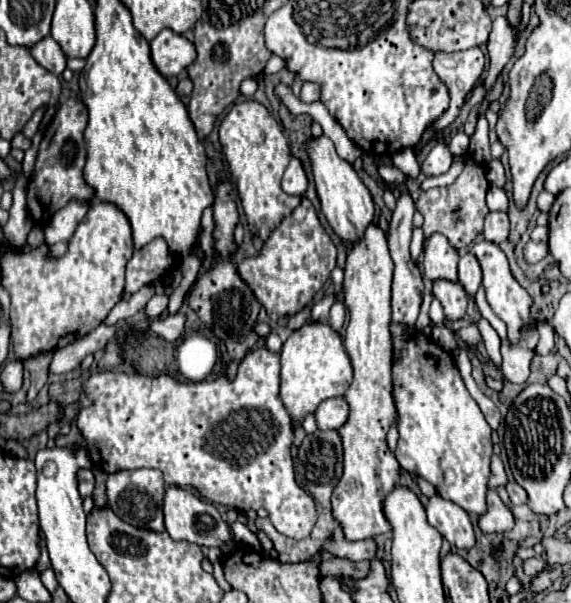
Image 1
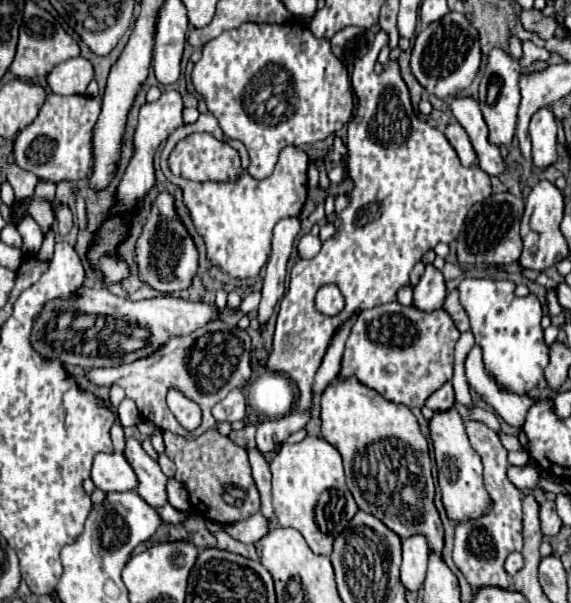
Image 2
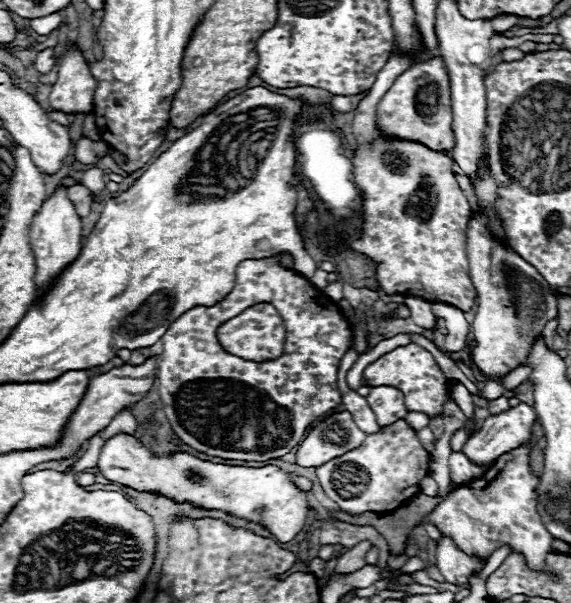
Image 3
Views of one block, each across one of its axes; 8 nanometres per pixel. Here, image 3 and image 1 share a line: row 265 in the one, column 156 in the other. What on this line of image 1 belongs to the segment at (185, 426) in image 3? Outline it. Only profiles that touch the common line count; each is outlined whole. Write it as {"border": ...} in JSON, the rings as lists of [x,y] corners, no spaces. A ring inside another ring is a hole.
{"border":[[[162,238],[146,244],[142,250],[136,250],[132,260],[126,266],[126,292],[134,294],[144,284],[160,280],[178,260],[168,252],[168,246]]]}

